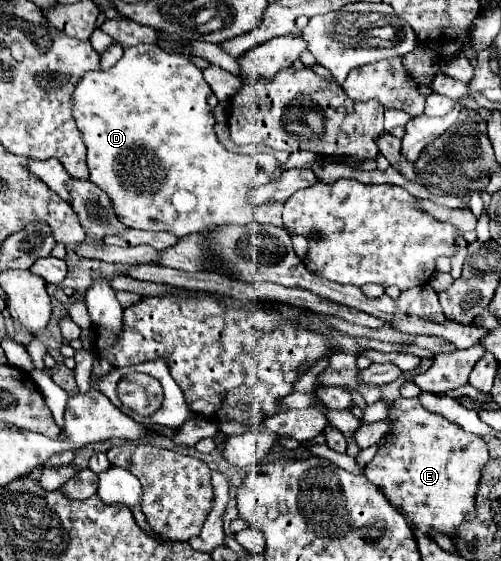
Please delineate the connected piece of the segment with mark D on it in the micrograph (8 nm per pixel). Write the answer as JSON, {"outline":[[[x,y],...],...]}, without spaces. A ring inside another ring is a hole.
{"outline":[[[134,45],[124,49],[122,59],[106,71],[88,71],[80,83],[74,89],[74,119],[78,123],[78,129],[84,137],[84,143],[88,147],[88,169],[90,169],[90,181],[96,183],[102,191],[108,193],[108,197],[114,203],[114,211],[120,217],[120,221],[132,229],[144,229],[144,231],[170,231],[176,237],[184,237],[202,229],[208,229],[212,225],[248,225],[254,221],[252,217],[252,205],[246,201],[246,195],[252,191],[252,179],[256,175],[256,163],[250,155],[236,155],[230,153],[222,147],[222,143],[216,139],[214,133],[214,115],[212,115],[212,107],[208,105],[208,97],[210,97],[212,89],[206,83],[202,70],[188,57],[184,55],[176,55],[176,53],[168,53],[164,49],[160,49],[158,45]]]}

